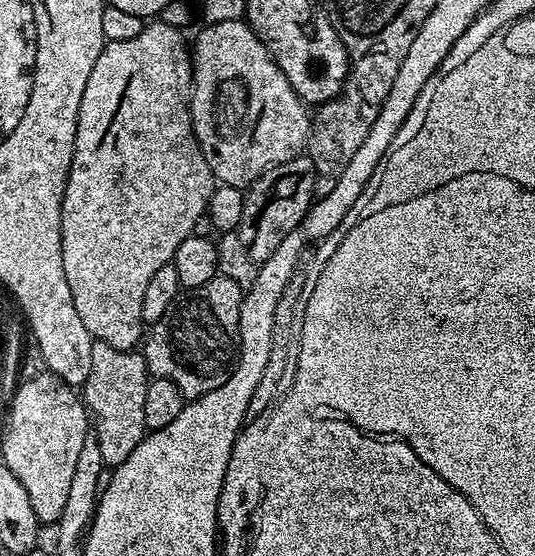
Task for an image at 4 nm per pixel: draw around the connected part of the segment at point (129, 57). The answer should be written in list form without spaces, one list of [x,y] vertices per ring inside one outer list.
[[[153,20],[145,24],[137,36],[132,36],[129,40],[106,41],[103,52],[99,52],[99,60],[95,60],[95,68],[91,68],[91,76],[87,79],[87,88],[83,88],[83,100],[79,100],[75,152],[71,156],[71,168],[61,201],[63,272],[67,275],[67,288],[71,288],[71,300],[75,304],[75,312],[79,312],[79,320],[83,320],[83,328],[87,328],[87,332],[94,340],[103,344],[111,344],[111,348],[119,348],[120,350],[134,349],[142,341],[143,323],[141,317],[143,316],[143,295],[147,292],[147,284],[151,281],[151,276],[155,276],[155,272],[159,272],[159,268],[172,263],[179,244],[183,244],[183,240],[191,237],[195,228],[195,220],[199,220],[199,216],[206,214],[209,209],[211,192],[215,185],[211,168],[199,148],[197,137],[193,131],[191,113],[193,60],[190,43],[187,38],[185,42],[184,36],[185,34],[180,29]]]

